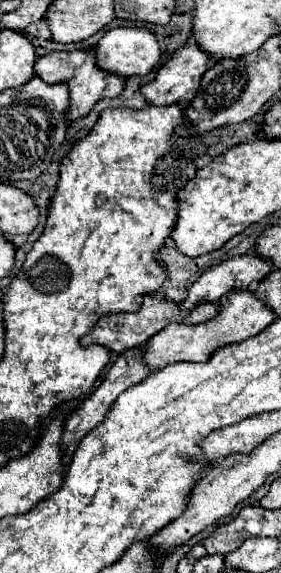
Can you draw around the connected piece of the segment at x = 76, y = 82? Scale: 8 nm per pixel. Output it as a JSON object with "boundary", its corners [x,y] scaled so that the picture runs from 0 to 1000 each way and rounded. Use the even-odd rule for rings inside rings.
{"boundary":[[[331,86],[295,89],[196,89],[174,96],[153,96],[125,110],[125,131],[146,134],[160,145],[238,145],[246,148],[246,190],[238,190],[238,211],[281,211],[302,204],[352,173],[374,169],[416,169],[438,159],[445,138],[423,131],[367,127],[345,117]]]}

